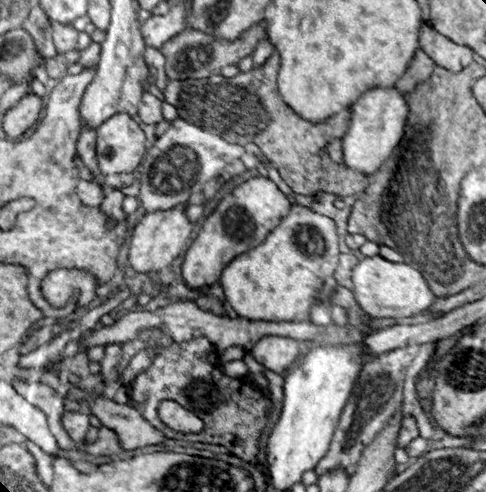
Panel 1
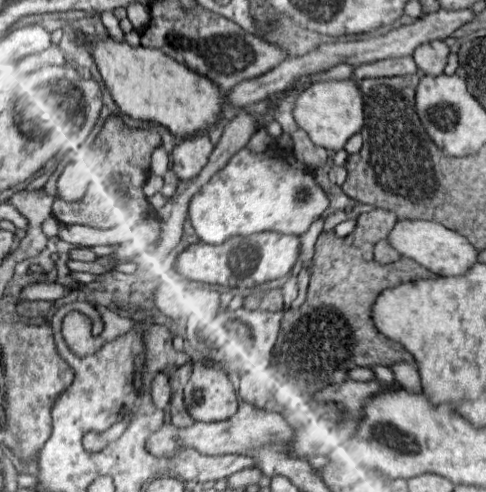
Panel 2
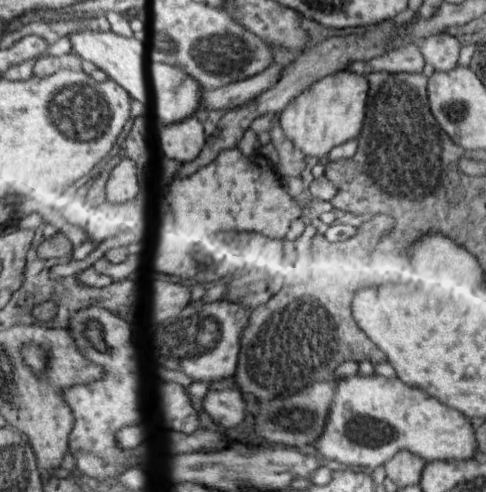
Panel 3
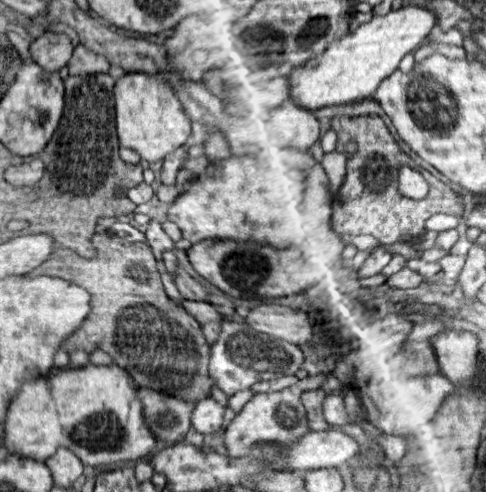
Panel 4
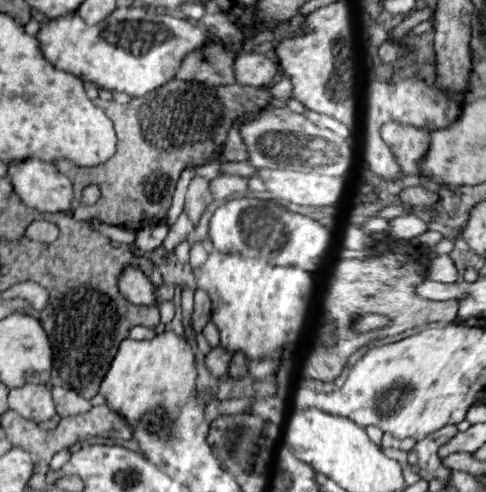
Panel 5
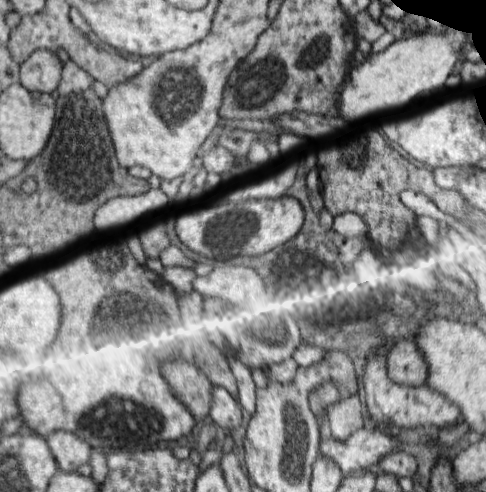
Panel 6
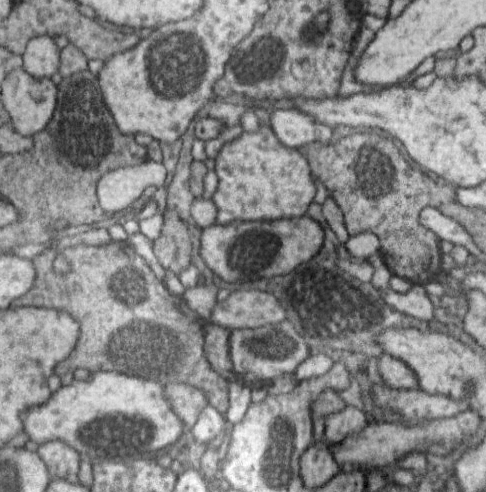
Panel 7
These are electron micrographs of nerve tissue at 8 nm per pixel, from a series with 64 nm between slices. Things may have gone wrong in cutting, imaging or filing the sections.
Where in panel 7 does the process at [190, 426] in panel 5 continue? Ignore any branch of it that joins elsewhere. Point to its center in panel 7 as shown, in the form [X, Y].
[155, 89]

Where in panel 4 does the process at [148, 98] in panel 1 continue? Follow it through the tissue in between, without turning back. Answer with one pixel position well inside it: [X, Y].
[208, 417]

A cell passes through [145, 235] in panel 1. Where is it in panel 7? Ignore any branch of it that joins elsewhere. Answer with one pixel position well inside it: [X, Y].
[244, 309]

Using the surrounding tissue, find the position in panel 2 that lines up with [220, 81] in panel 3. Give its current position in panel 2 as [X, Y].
[227, 83]

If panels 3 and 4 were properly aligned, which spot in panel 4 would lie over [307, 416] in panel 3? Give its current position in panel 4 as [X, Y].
[149, 416]

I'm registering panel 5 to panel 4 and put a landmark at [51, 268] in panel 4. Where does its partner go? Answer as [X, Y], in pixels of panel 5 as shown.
[86, 181]

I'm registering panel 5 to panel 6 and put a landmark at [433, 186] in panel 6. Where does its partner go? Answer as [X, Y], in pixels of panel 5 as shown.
[452, 306]

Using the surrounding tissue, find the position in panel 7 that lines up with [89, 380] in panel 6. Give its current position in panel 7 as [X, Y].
[86, 400]

